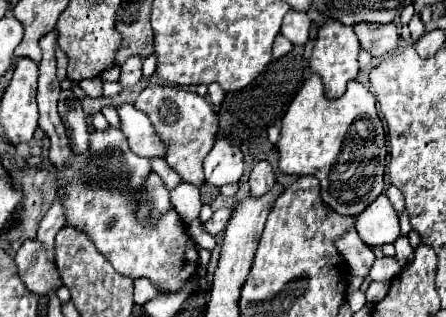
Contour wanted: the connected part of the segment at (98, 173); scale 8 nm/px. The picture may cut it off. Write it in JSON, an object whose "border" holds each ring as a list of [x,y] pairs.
{"border":[[[52,30],[40,38],[42,60],[40,60],[40,78],[38,78],[38,110],[40,110],[40,128],[50,138],[50,160],[56,168],[70,164],[66,172],[66,224],[72,224],[84,230],[96,248],[110,260],[114,270],[132,278],[148,278],[164,292],[180,290],[182,284],[196,272],[198,252],[192,238],[182,230],[182,220],[174,210],[164,214],[158,226],[142,226],[136,222],[136,200],[134,190],[138,192],[144,178],[152,172],[148,158],[136,156],[130,146],[126,146],[126,136],[108,128],[106,132],[90,134],[90,150],[82,156],[76,156],[68,148],[68,138],[60,122],[56,102],[60,94],[60,82],[56,78],[56,42],[58,32]]]}

